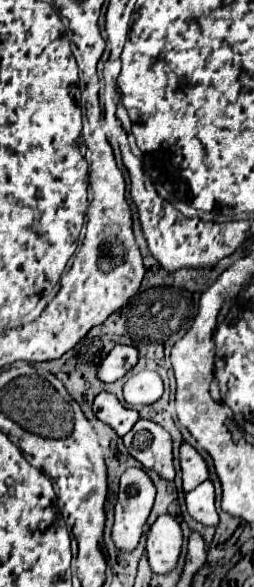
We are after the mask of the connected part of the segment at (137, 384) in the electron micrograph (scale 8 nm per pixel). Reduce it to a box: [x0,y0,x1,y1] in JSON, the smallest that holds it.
[124,371,164,405]

